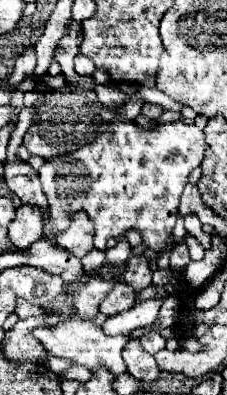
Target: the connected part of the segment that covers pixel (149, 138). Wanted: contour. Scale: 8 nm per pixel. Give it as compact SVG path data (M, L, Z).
M122 100L110 106L116 118L102 136L74 152L44 162L38 170L50 204L50 224L44 230L46 238L52 240L54 232L64 230L70 224L70 214L78 210L88 212L94 222L97 249L106 248L110 238L138 230L142 242L160 252L172 236L182 190L188 184L190 172L204 158L204 132L196 124L186 122L146 130L134 120L120 118L120 108L124 108Z

